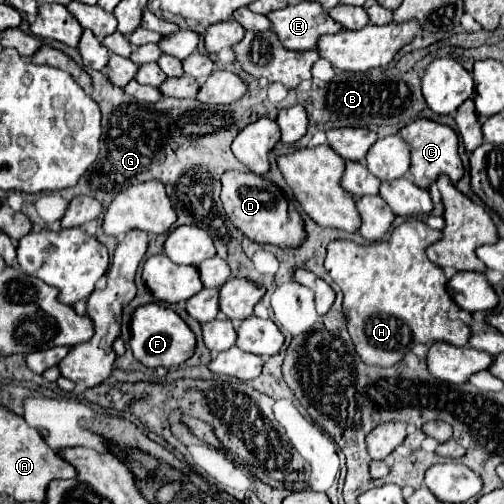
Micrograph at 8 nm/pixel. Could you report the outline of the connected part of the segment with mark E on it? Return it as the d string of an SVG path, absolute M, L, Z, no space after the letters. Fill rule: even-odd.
M311 1L287 5L267 17L283 47L293 51L315 49L321 35L341 31L341 25L337 25L337 21L333 21L321 5Z

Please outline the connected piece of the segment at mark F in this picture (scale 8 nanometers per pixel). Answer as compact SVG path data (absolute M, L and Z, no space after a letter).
M147 303L133 311L131 317L131 341L129 347L133 357L145 367L177 367L185 363L195 351L195 335L187 323L171 309L159 303Z

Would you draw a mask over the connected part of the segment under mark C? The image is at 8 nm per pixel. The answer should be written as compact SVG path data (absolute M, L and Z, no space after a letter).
M417 119L409 125L405 125L403 129L399 129L399 135L411 147L409 177L417 187L427 189L441 173L445 173L453 183L463 177L463 165L461 165L461 159L457 155L457 133L451 127L429 121L429 119Z

